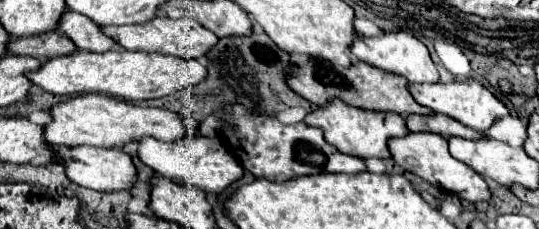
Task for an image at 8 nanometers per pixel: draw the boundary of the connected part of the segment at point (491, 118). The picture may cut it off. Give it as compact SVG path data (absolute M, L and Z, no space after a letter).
M452 81L452 83L422 83L422 85L408 85L410 93L414 93L414 99L420 105L426 105L430 109L434 109L436 113L448 115L456 121L460 121L462 125L476 129L480 133L484 133L486 129L490 129L494 125L494 121L498 121L500 117L508 115L508 107L496 97L492 95L484 85L480 85L478 81Z

